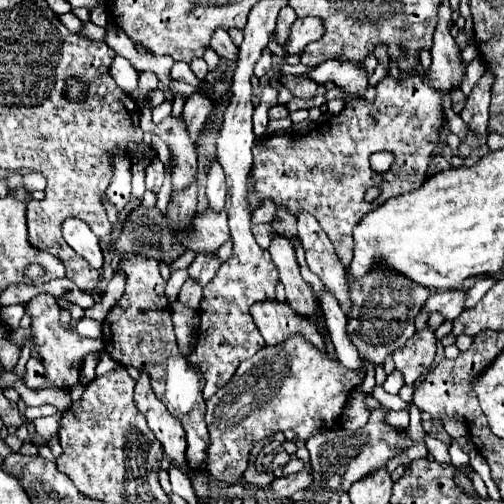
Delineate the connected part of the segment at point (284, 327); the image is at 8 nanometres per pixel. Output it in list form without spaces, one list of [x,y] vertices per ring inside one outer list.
[[[279,300],[257,302],[257,304],[253,304],[251,316],[267,344],[279,344],[293,334],[303,334],[319,350],[325,348],[323,336],[319,334],[315,324],[311,320],[307,320],[305,316],[297,314],[289,306],[289,302],[279,302]]]

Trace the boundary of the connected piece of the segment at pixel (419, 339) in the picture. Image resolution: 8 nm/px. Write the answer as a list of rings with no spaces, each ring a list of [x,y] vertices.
[[[423,328],[407,340],[403,348],[393,354],[395,368],[405,376],[407,384],[415,384],[429,368],[435,358],[435,330]]]

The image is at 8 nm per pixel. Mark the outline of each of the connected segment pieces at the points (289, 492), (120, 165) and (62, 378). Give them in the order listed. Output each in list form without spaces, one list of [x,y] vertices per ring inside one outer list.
[[[305,464],[305,468],[297,474],[291,474],[291,476],[283,476],[283,478],[275,478],[271,484],[269,484],[269,492],[277,498],[291,498],[295,492],[299,490],[305,490],[307,486],[311,486],[313,482],[313,472],[311,468]]]
[[[113,158],[113,180],[105,192],[109,202],[121,212],[131,198],[131,162],[129,158]]]
[[[39,294],[39,296],[31,298],[25,304],[25,312],[31,316],[33,344],[35,344],[35,352],[39,354],[39,358],[47,370],[47,380],[59,388],[71,388],[71,386],[79,384],[81,358],[89,352],[101,352],[103,340],[101,338],[83,338],[75,330],[63,328],[59,322],[57,300],[51,294]]]

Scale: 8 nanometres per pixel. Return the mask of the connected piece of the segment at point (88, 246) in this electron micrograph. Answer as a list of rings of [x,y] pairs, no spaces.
[[[67,218],[63,222],[63,238],[95,270],[101,270],[103,254],[99,248],[99,238],[89,230],[89,226],[85,222],[81,222],[79,218]]]

